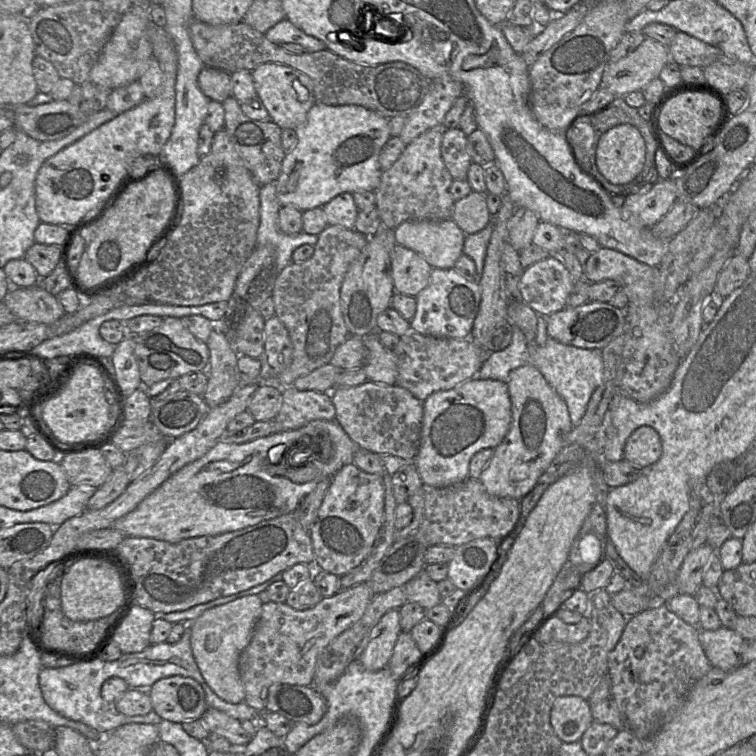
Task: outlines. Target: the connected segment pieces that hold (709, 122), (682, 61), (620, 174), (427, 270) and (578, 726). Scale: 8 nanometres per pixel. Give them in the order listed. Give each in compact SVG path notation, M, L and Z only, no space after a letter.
M685 91L673 96L659 112L661 131L668 136L698 148L718 120L719 101L702 92Z
M677 31L668 49L671 61L680 66L705 68L719 59L724 59L724 54L719 48L681 31Z
M619 124L606 131L596 150L599 172L612 184L627 184L642 171L646 158L645 141L630 124Z
M396 243L390 262L395 292L415 297L428 285L433 268L413 250Z
M559 696L554 700L550 723L563 743L580 741L593 721L588 699L580 696Z

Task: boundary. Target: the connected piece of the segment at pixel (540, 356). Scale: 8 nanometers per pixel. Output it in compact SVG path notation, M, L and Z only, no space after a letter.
M537 314L535 345L528 345L523 331L518 326L512 325L512 333L511 343L505 349L486 354L486 359L474 377L507 383L511 371L523 365L532 365L541 372L549 385L566 402L572 426L577 426L586 413L594 390L603 381L602 349L579 348L550 338L547 334L546 319L541 314Z

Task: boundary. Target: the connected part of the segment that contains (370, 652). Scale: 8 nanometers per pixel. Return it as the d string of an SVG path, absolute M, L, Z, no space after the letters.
M391 609L382 616L371 631L358 658L363 667L370 671L387 667L400 633L399 609Z

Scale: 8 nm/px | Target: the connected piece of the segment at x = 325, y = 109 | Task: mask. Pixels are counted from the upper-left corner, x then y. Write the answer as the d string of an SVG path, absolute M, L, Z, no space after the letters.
M315 103L308 111L306 121L295 129L297 143L282 161L276 179L276 195L281 206L294 206L301 211L323 207L335 196L350 192L375 191L382 169L378 156L391 137L388 119L359 105L325 105Z

